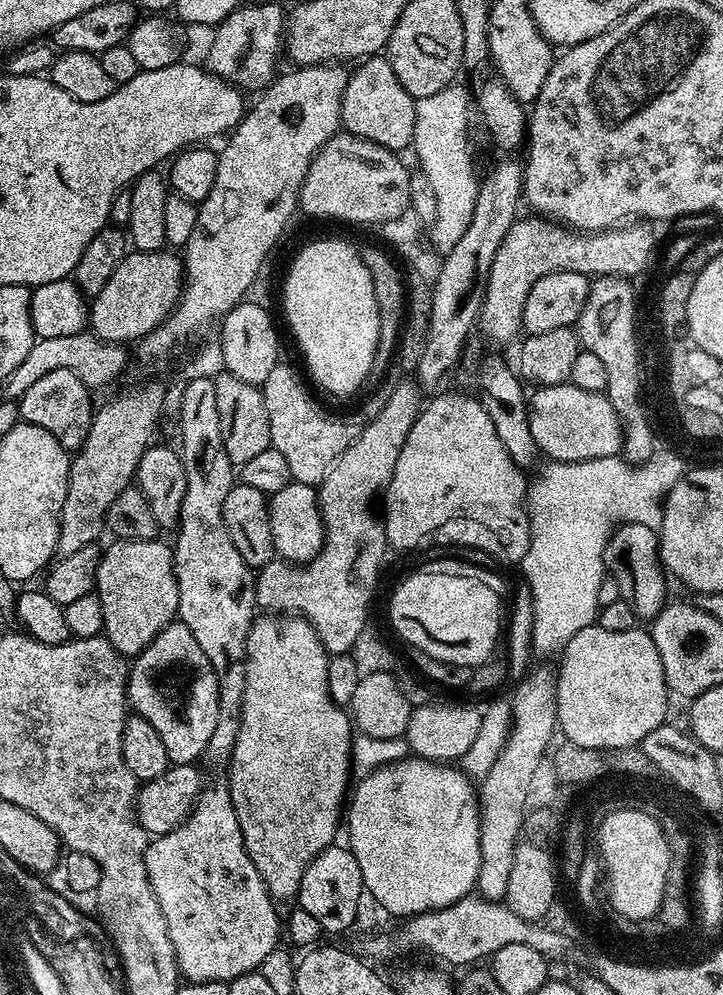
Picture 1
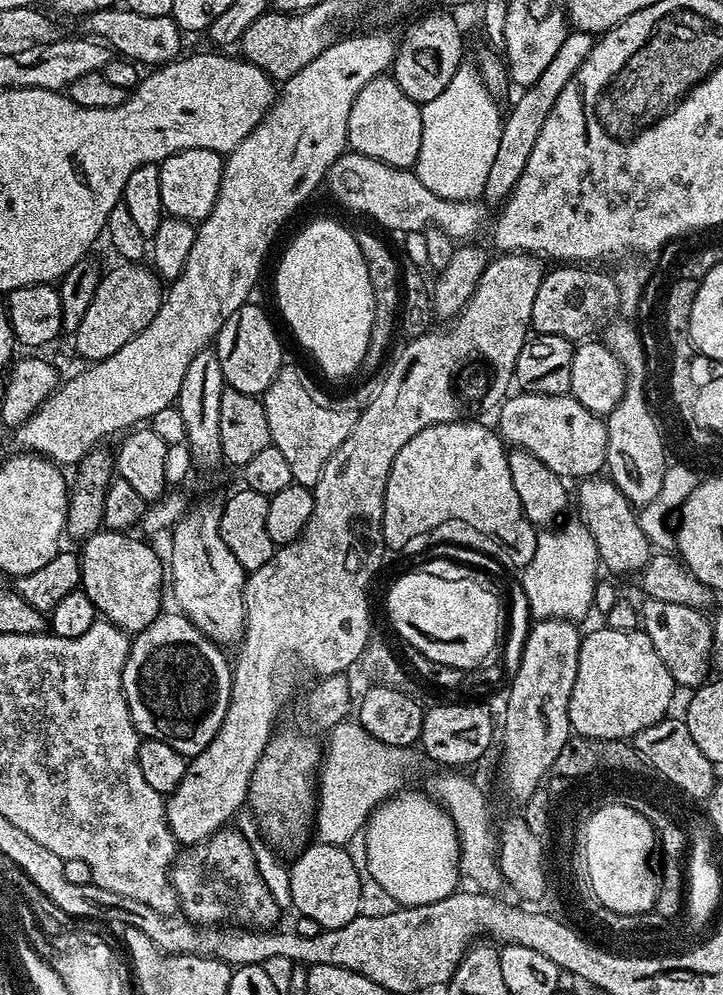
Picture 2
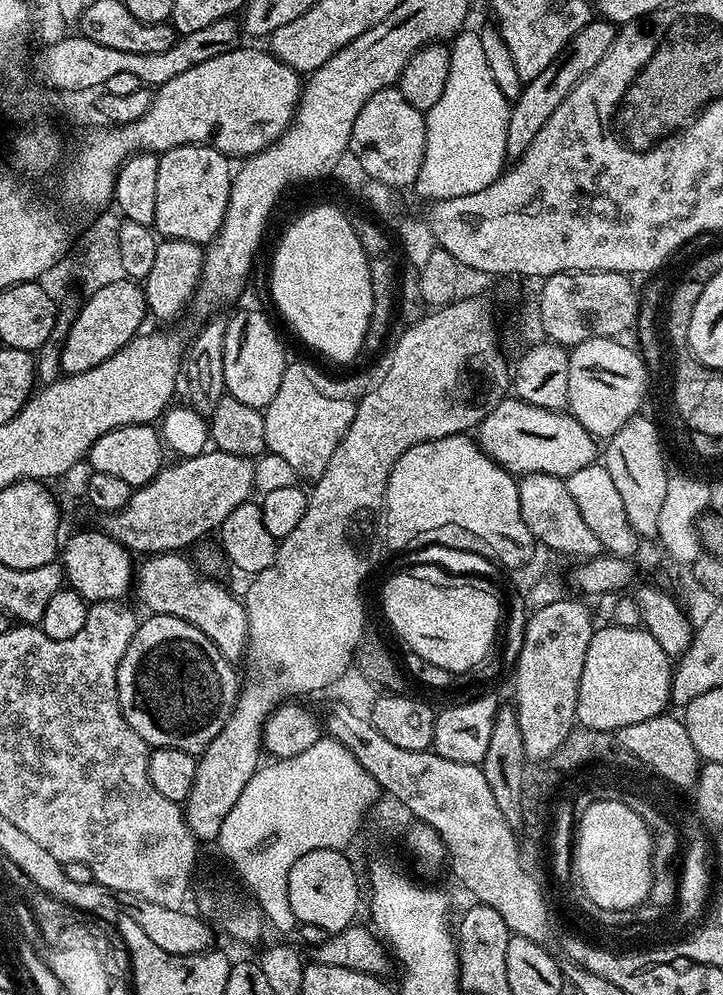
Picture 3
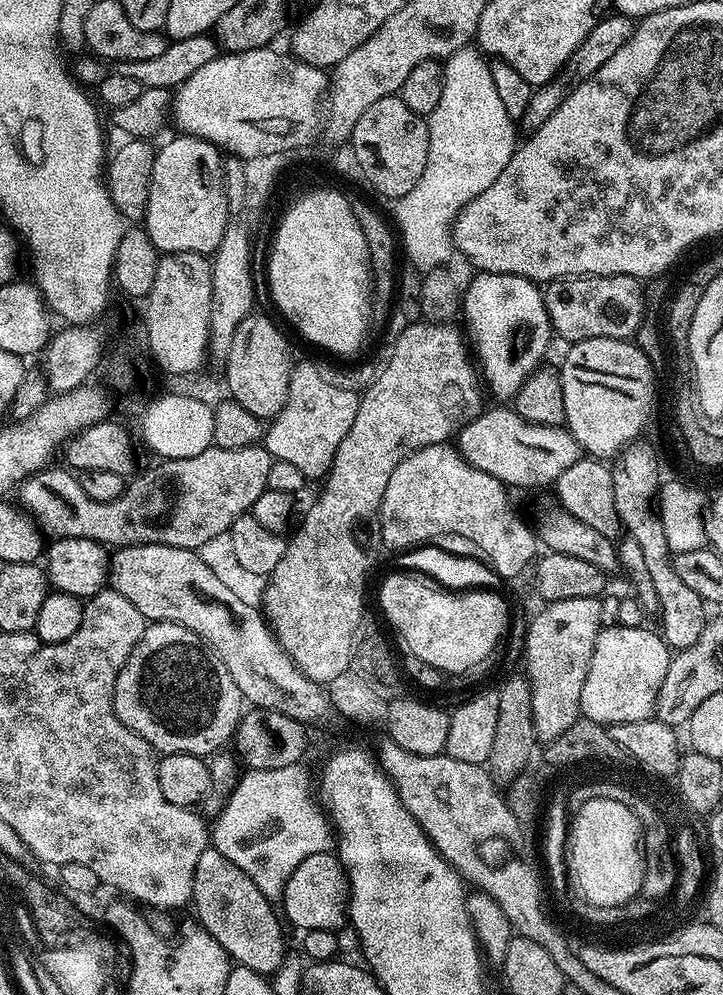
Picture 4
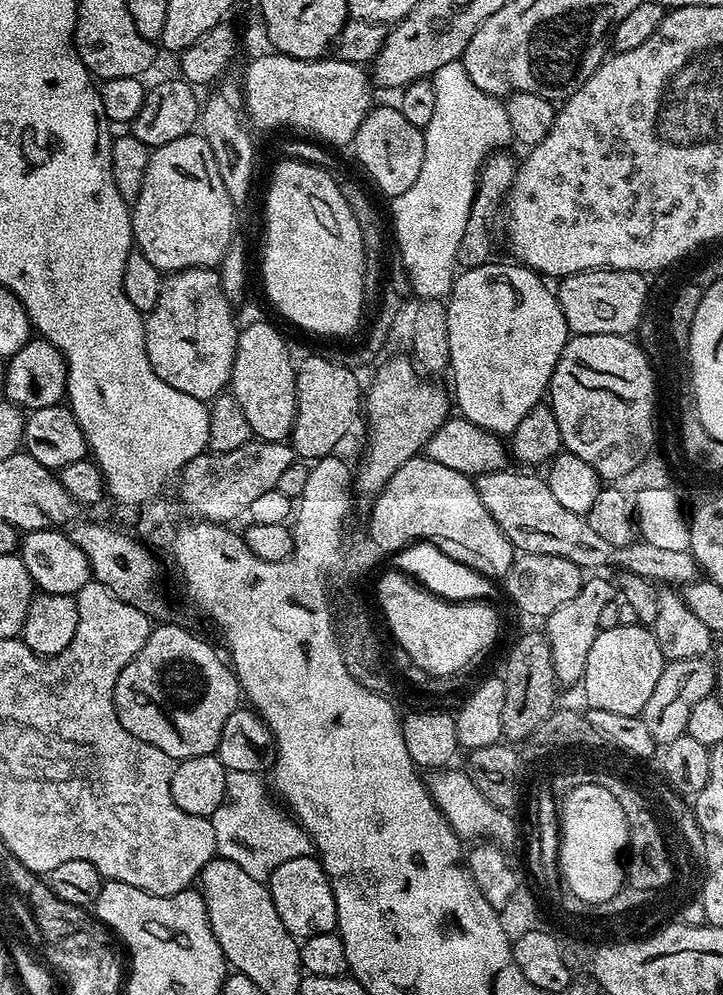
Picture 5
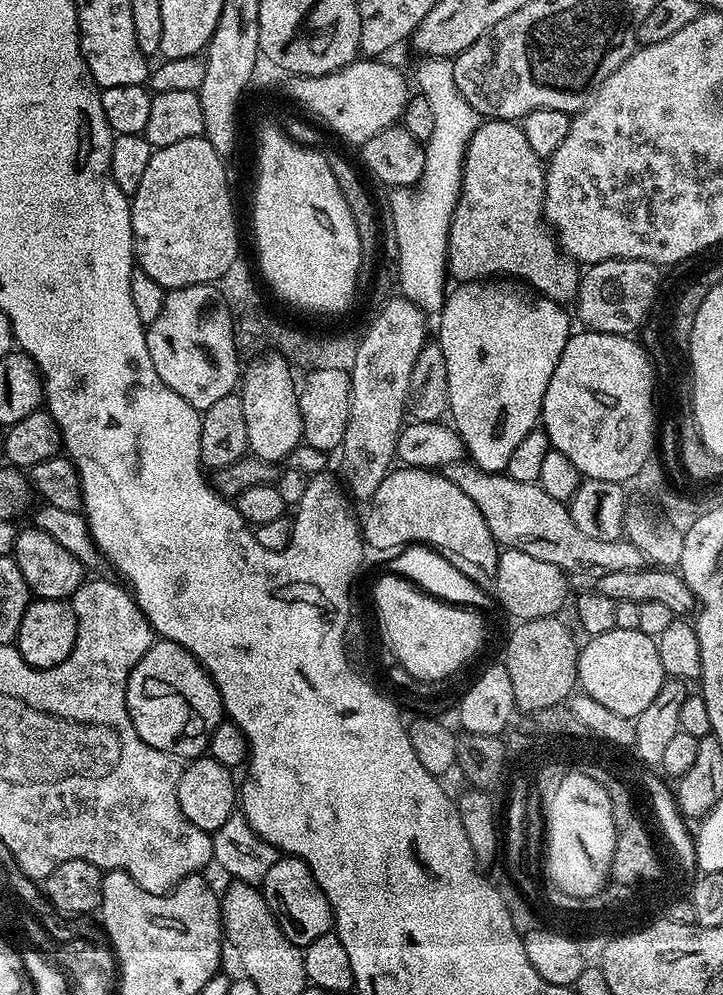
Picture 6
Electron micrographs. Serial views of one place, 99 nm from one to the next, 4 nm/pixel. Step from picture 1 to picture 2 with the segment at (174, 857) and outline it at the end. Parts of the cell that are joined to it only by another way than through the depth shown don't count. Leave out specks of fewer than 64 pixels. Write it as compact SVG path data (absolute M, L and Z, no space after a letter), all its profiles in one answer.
M232 826L221 828L202 844L185 847L176 857L172 885L176 887L183 915L194 924L216 926L221 922L235 922L256 930L268 930L279 925L276 923L282 916L278 902L259 876L253 845Z

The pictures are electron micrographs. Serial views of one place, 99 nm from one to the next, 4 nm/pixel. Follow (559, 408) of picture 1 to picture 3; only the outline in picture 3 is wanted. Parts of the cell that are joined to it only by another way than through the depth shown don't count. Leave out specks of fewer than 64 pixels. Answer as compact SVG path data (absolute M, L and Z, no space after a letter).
M505 398L478 426L478 443L482 451L507 472L523 474L541 472L567 478L578 470L597 463L597 437L591 436L567 411L555 412L527 404L525 400Z

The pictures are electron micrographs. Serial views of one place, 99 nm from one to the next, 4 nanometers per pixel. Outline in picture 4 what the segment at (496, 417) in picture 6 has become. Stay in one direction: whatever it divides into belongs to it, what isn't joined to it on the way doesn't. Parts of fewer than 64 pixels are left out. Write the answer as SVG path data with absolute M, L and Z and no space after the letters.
M477 271L475 275L464 288L463 327L471 347L476 347L474 356L480 359L478 368L487 391L489 388L500 399L497 401L508 402L541 367L540 359L547 354L548 343L554 340L552 322L544 305L544 293L533 281L518 274Z

